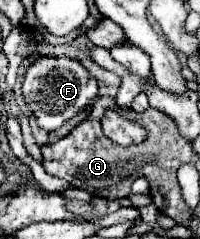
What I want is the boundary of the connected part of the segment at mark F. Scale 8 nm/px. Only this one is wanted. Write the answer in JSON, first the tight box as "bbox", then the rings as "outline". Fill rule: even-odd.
{"bbox":[22,55,98,131],"outline":[[[64,55],[42,57],[34,65],[30,65],[22,85],[22,93],[36,117],[36,123],[46,131],[56,131],[74,115],[84,111],[90,103],[96,101],[96,91],[98,91],[96,79],[78,61],[68,59]]]}

